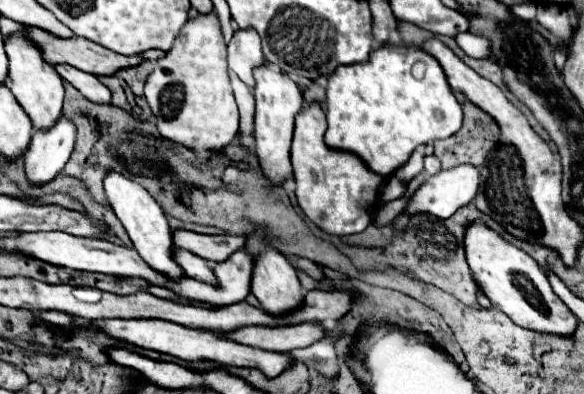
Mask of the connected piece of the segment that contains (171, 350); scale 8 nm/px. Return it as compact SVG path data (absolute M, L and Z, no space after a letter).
M101 320L101 322L91 322L93 326L97 326L101 332L105 332L107 336L111 336L113 340L119 342L127 342L145 350L157 350L163 354L171 354L179 360L185 362L197 362L197 360L209 360L209 362L217 362L221 366L237 366L237 368L255 368L261 370L267 378L275 378L281 372L285 372L287 368L291 368L295 364L295 358L291 354L279 354L279 352L267 352L267 350L259 350L259 348L251 348L251 346L241 346L235 344L233 340L227 340L211 330L193 330L181 324L173 324L167 320Z

